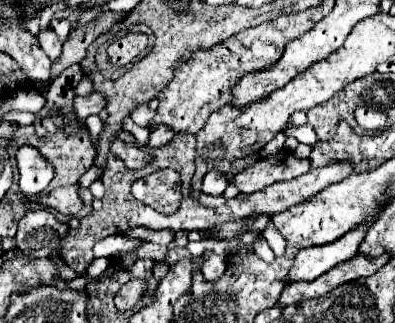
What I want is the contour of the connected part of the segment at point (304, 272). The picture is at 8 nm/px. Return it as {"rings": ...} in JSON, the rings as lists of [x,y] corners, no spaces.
{"rings":[[[356,227],[356,231],[348,231],[348,235],[336,239],[336,243],[316,245],[308,249],[300,249],[294,257],[294,265],[286,275],[286,283],[290,281],[312,281],[322,273],[330,271],[334,265],[348,261],[356,255],[360,241],[364,239],[368,227]]]}

